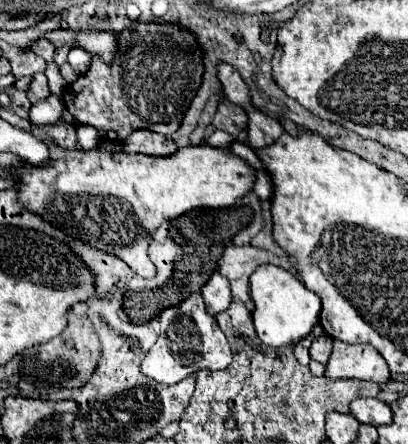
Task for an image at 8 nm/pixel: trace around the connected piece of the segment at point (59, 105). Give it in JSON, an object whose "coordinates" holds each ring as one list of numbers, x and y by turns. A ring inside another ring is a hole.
{"coordinates":[[50,96,30,107,30,122,35,125,55,124,60,120,60,110,64,110,63,101,58,96]]}

